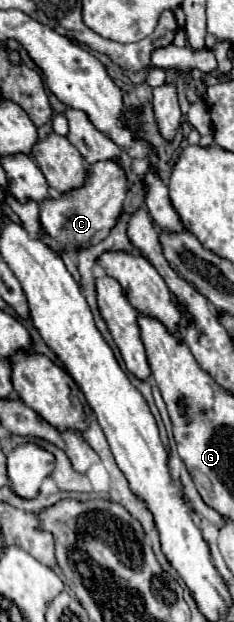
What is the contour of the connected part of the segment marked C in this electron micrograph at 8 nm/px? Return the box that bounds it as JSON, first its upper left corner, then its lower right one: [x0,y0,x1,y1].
[36,160,128,256]

